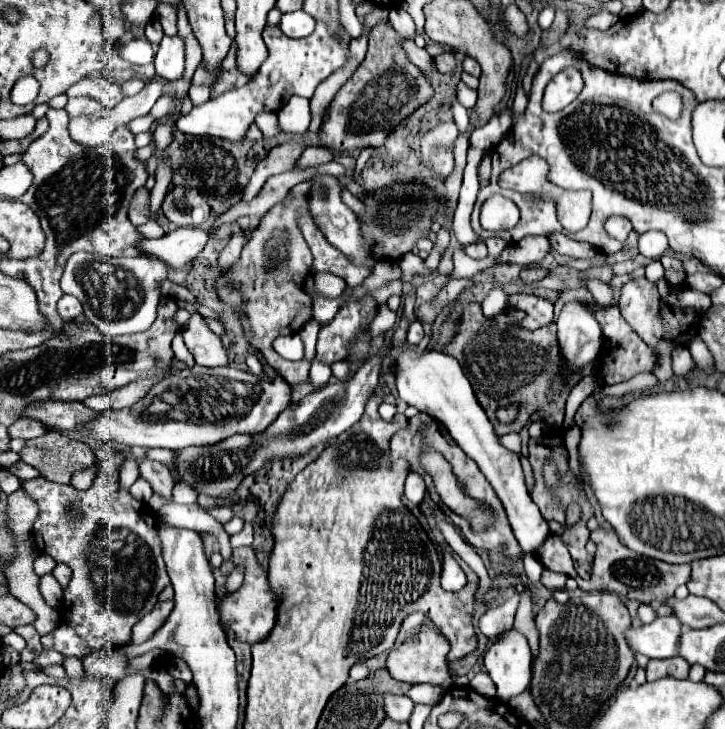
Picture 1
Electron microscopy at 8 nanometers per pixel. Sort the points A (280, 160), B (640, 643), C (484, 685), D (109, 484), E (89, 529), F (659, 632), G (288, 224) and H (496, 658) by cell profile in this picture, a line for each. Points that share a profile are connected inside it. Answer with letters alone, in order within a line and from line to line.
A
B F
C
D E
G
H

